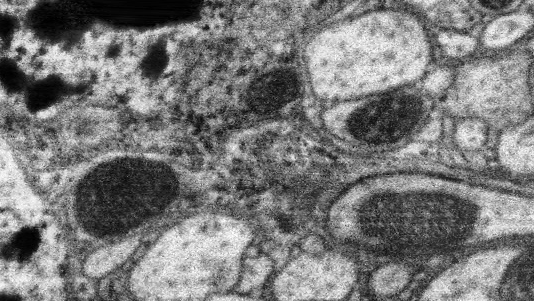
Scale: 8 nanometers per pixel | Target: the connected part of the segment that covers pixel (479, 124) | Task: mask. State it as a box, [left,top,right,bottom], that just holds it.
[452,118,486,151]

